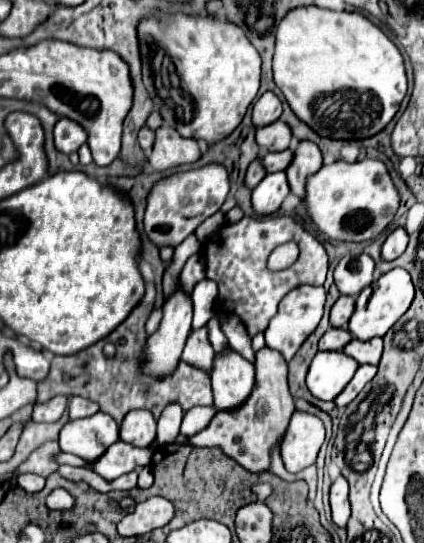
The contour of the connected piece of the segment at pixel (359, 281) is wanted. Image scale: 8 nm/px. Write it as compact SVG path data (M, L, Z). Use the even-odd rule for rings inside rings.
M360 254L356 258L352 256L344 256L336 270L334 270L334 280L336 280L336 286L340 290L340 294L346 294L346 296L358 296L372 280L374 280L374 260L368 256L368 254Z

